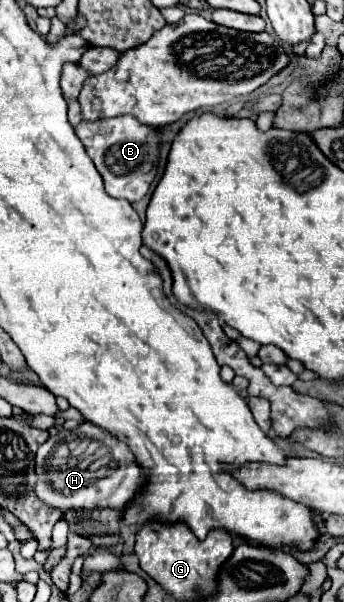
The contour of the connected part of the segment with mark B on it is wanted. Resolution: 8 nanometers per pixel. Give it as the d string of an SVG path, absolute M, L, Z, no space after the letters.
M118 116L102 118L102 122L80 122L76 126L76 134L84 142L86 152L104 178L104 188L112 198L124 198L128 202L144 198L156 176L154 166L160 148L158 132L152 126L140 124L134 116Z

